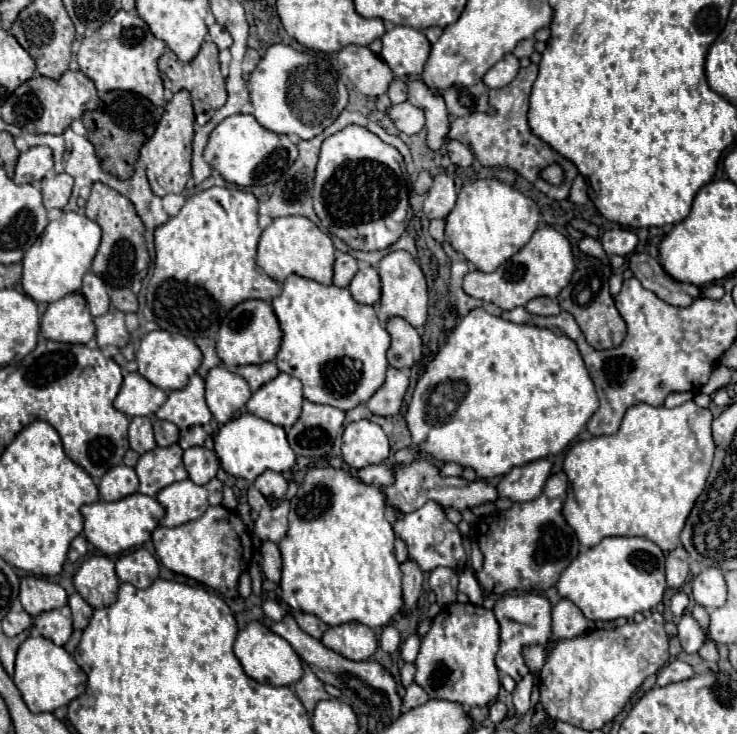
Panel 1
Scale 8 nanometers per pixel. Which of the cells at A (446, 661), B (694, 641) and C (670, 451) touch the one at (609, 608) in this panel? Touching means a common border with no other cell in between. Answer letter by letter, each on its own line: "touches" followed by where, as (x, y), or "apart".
A: apart
B: apart
C: touches (628, 536)

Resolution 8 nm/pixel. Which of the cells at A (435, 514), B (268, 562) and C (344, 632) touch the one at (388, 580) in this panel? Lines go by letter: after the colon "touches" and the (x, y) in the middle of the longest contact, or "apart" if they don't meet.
A: touches (392, 527)
B: touches (281, 562)
C: touches (354, 621)

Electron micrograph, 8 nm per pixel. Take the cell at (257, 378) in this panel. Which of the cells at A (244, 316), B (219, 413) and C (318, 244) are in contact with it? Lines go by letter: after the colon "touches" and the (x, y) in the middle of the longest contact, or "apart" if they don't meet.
A: touches (253, 364)
B: touches (243, 379)
C: apart

